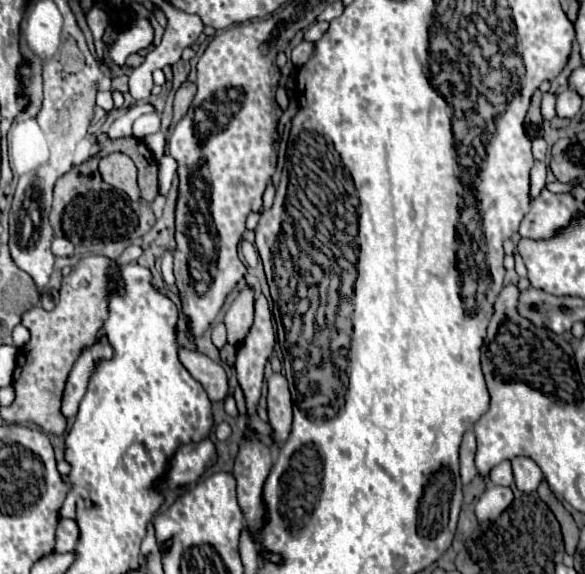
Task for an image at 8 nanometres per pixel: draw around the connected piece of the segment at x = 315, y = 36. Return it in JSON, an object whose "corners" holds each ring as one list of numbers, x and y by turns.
{"corners":[[325,21,314,22,304,33,304,39,310,42,316,42,329,28,329,23]]}

